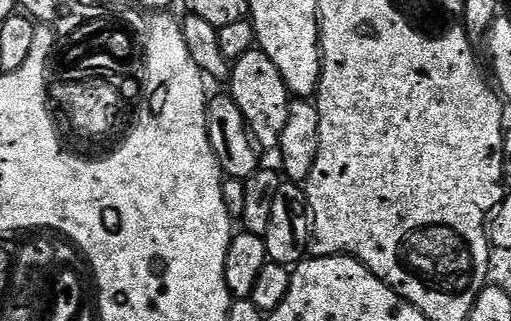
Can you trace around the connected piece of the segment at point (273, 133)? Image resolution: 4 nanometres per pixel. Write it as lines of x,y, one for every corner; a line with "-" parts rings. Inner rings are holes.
253,47
246,55
234,62
230,69
230,96
238,103
257,146
261,150
279,150
280,136
286,128
290,94
278,67
259,48

